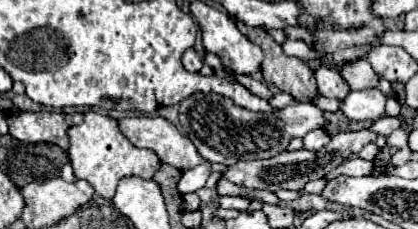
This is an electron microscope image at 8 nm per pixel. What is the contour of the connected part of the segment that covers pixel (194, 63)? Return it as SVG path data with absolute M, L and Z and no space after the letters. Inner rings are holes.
M186 49L186 51L184 51L184 55L182 55L182 65L184 65L184 69L186 69L186 71L198 73L198 71L200 71L200 67L202 67L204 63L202 63L202 59L196 55L196 51L194 51L194 49Z

